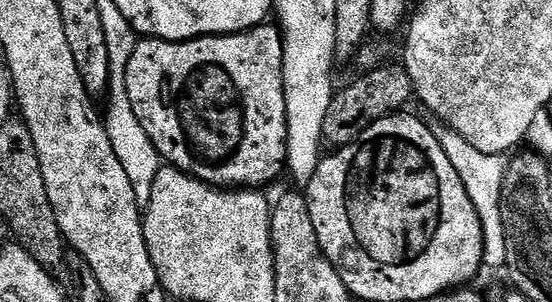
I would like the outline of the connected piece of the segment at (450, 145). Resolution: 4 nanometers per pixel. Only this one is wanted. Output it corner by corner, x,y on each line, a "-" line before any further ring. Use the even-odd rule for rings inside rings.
424,110
421,118
428,129
437,137
441,149
445,149
445,157
453,161
453,169
457,169
457,177
461,177
461,185
465,185
465,193
469,193
469,201
473,201
473,209
481,221
483,230
483,261
489,268
507,266
507,250
505,249
505,229
501,225
501,185
505,181
505,169
508,160
501,155
481,153
481,149
473,149
465,137
461,137
447,124
442,123
432,111

